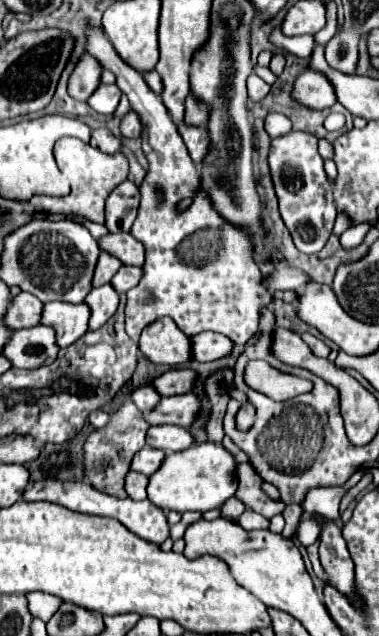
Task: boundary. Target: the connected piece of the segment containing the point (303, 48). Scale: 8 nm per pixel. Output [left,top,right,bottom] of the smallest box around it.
[270,26,314,58]

